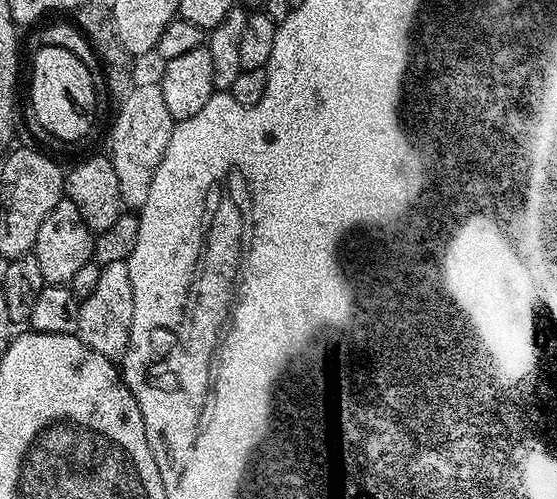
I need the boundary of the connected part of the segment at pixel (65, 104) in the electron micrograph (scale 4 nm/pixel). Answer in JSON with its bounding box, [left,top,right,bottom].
[30,44,100,140]

